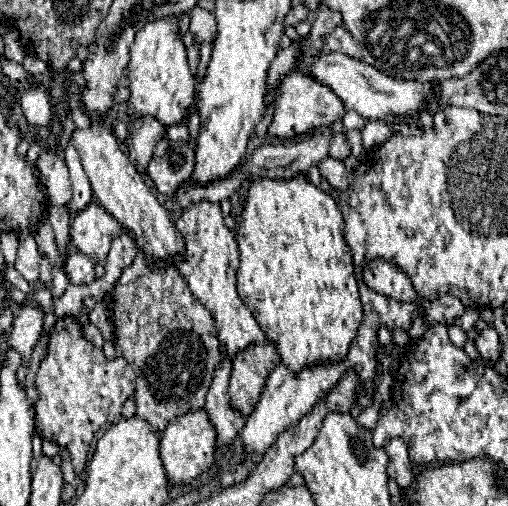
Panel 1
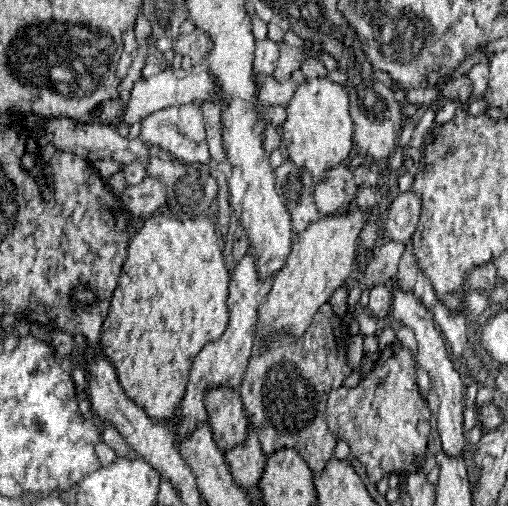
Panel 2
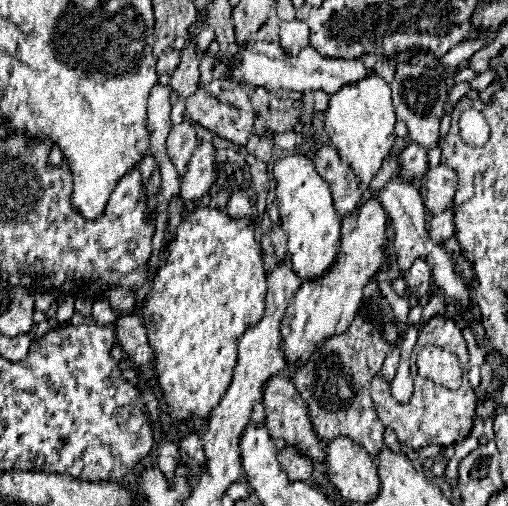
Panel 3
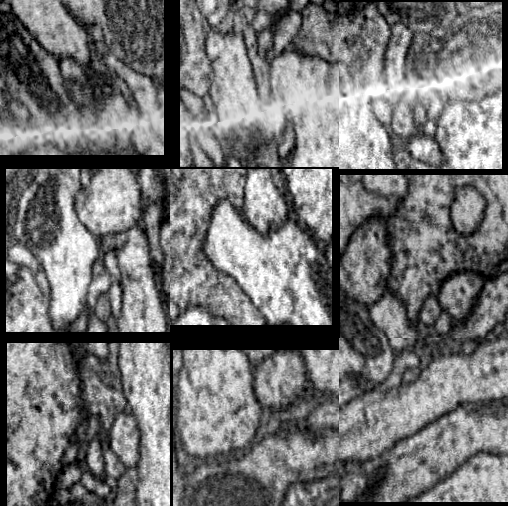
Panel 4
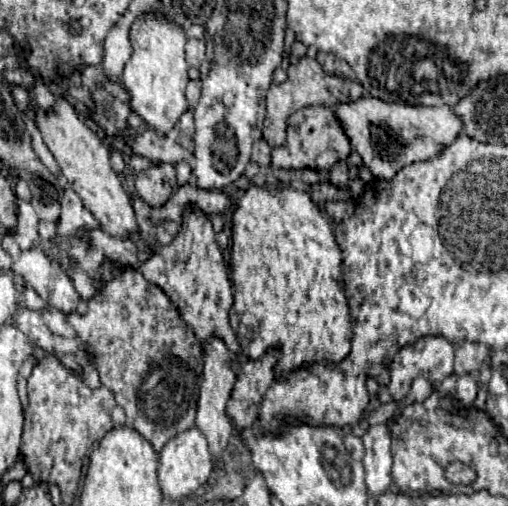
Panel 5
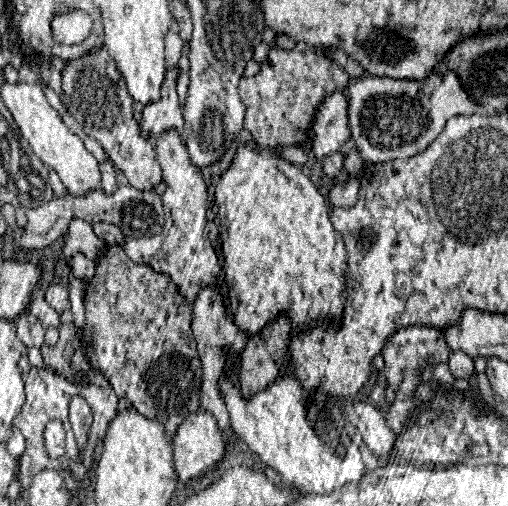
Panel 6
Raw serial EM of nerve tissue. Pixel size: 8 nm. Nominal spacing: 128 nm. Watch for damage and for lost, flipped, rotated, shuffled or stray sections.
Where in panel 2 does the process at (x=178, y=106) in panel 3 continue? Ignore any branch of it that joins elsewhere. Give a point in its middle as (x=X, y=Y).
(x=92, y=142)

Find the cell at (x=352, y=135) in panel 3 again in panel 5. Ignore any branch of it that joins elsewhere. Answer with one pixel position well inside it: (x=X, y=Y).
(x=156, y=77)

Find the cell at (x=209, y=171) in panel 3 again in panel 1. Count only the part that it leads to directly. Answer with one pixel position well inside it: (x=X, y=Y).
(x=335, y=171)

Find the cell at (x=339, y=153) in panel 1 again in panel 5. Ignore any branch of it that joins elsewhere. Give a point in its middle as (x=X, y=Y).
(x=339, y=173)

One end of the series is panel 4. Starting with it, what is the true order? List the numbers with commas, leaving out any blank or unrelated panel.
4, 6, 5, 1, 2, 3

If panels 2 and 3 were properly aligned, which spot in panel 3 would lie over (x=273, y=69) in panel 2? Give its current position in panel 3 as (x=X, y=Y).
(x=308, y=44)

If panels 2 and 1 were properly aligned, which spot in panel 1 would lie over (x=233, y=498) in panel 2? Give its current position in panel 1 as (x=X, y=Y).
(x=227, y=474)

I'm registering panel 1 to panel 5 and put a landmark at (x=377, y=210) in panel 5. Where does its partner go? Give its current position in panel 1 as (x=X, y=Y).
(x=385, y=174)

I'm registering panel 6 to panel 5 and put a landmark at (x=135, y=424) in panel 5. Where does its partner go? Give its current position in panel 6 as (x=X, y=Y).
(x=135, y=420)

